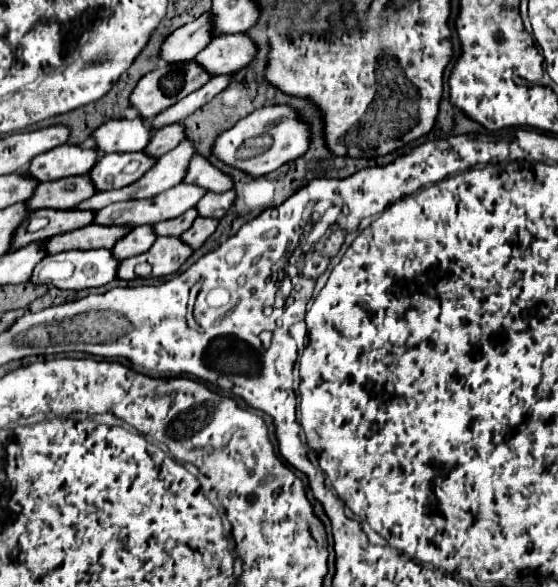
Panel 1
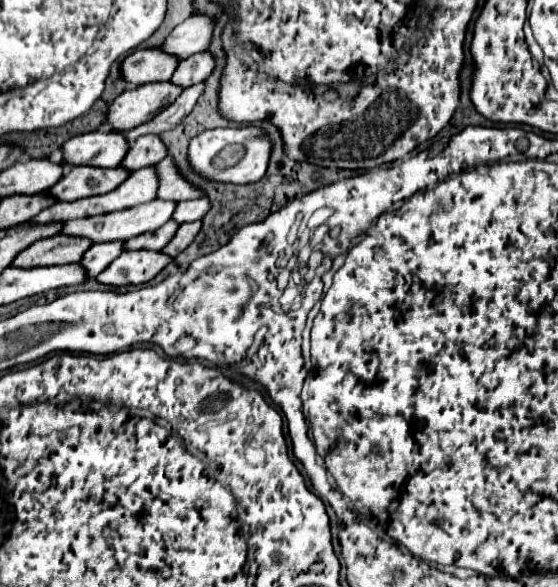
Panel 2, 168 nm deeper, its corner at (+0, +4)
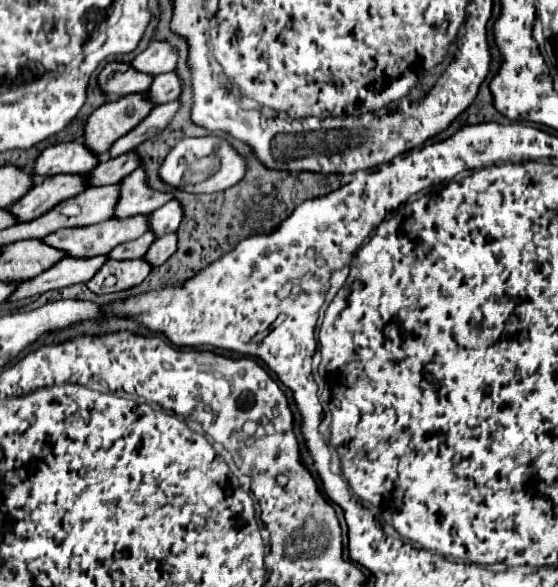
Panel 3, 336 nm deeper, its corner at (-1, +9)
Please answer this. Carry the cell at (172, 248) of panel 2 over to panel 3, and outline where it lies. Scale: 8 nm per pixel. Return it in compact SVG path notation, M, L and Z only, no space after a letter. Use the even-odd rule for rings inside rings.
M168 233L164 237L158 237L156 243L148 249L148 255L146 259L158 267L160 263L164 263L174 251L176 251L176 245L178 245L178 233Z

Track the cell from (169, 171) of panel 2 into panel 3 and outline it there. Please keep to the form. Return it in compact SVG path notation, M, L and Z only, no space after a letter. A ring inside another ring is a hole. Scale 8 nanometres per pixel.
M140 165L132 175L122 179L122 183L124 195L120 195L120 207L116 207L116 217L152 213L174 199L172 191L162 193L148 185L148 173L144 165Z

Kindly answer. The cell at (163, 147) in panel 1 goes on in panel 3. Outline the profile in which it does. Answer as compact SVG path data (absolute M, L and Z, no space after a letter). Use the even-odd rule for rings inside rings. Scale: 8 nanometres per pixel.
M128 151L120 157L108 159L108 161L100 161L98 167L94 171L90 171L92 175L92 185L108 185L108 183L120 183L124 177L128 177L138 165L140 165L140 155L134 151Z

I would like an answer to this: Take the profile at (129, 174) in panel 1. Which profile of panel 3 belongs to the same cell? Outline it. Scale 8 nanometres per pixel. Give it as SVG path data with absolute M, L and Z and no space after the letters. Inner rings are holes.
M52 175L44 181L38 181L32 191L18 199L10 209L12 213L16 213L18 221L36 219L42 213L50 211L50 207L58 205L64 199L80 195L88 187L88 175Z

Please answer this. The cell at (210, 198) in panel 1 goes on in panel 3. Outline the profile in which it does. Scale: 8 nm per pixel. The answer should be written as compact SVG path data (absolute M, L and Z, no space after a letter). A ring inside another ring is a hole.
M172 199L170 203L152 213L152 231L156 231L156 237L178 231L182 219L184 219L184 207L178 199Z

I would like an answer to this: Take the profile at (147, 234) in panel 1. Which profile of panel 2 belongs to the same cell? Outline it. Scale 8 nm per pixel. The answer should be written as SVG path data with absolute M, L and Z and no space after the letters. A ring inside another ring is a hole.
M105 242L105 244L93 244L85 256L81 258L81 264L91 272L93 280L99 272L103 272L119 254L123 252L123 242Z

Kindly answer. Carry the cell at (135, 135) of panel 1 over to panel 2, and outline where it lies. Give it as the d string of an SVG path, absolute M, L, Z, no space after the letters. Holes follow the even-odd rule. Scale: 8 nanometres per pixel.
M87 132L81 136L69 138L63 146L65 166L89 164L95 168L117 168L119 160L125 158L129 144L121 132Z

